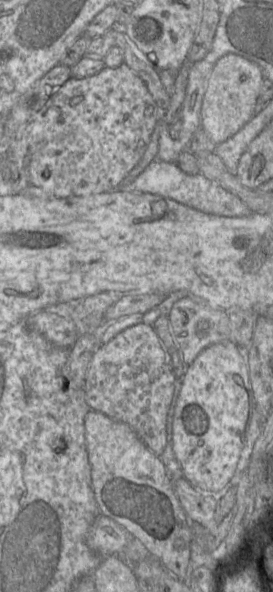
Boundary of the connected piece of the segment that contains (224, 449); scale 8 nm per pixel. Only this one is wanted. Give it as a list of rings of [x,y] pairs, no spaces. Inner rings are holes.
[[[226,340],[206,347],[187,367],[182,388],[178,397],[173,419],[173,449],[182,467],[183,477],[200,490],[219,492],[226,491],[231,484],[235,484],[236,469],[245,442],[245,433],[250,425],[255,409],[255,400],[250,384],[249,369],[242,349],[233,341]]]

